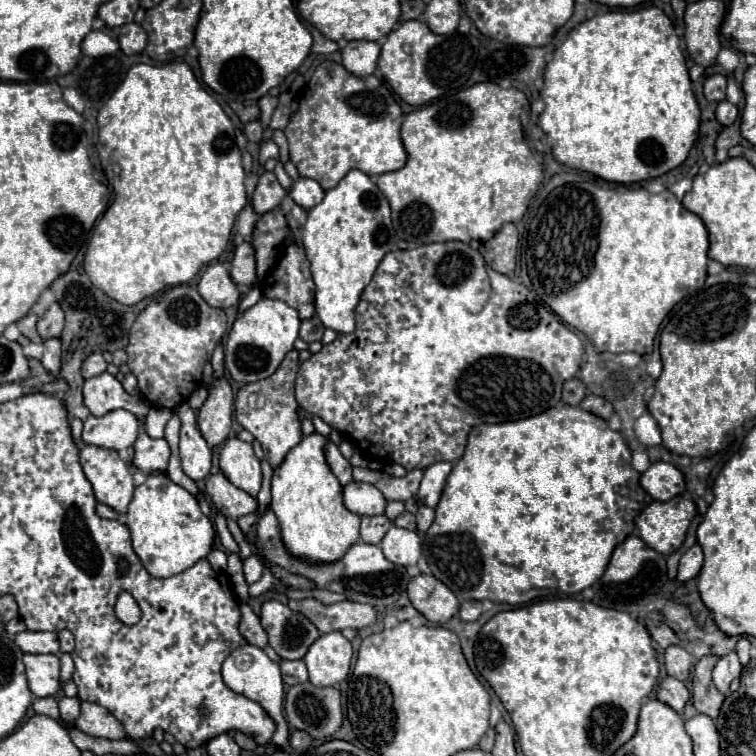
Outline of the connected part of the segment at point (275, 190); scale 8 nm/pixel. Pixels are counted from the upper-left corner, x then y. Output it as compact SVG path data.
M265 172L259 178L255 194L253 194L253 208L255 208L257 214L265 214L265 212L277 208L285 196L287 196L287 192L277 182L275 174L273 172Z

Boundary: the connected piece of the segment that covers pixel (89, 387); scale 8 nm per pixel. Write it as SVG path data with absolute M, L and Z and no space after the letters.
M103 372L95 378L85 380L83 402L93 416L105 416L111 410L123 408L133 412L137 418L145 418L151 408L151 404L145 398L127 394L121 382L109 372Z

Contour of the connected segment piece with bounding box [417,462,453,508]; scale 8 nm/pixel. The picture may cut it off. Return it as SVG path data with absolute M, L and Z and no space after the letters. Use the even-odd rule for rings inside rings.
M437 462L437 464L433 464L425 470L425 476L421 480L421 488L419 488L419 494L417 494L417 498L425 506L429 506L429 508L437 506L451 468L453 468L451 462Z

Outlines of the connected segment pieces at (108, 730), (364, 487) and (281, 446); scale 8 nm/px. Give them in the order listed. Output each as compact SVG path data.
M81 702L81 716L75 720L75 728L89 736L107 740L123 740L127 736L123 724L107 708L91 702Z
M351 480L347 486L343 486L343 504L347 510L359 516L375 516L385 512L387 502L373 484Z
M291 350L281 366L277 368L275 376L267 380L259 380L255 384L245 384L235 396L235 418L237 422L249 430L263 446L265 460L275 468L279 468L291 448L301 442L301 420L297 416L297 400L295 400L295 376L299 370L297 350Z

